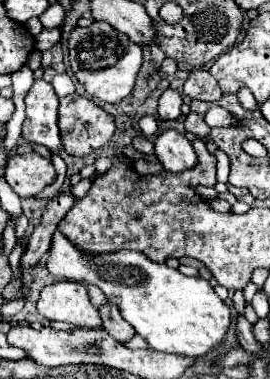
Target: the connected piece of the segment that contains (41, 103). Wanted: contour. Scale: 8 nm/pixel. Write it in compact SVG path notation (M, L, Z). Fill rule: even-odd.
M35 79L31 91L25 97L25 105L27 105L27 117L23 123L23 137L31 143L39 143L45 145L47 149L51 149L53 157L57 157L57 151L61 149L61 135L59 135L59 127L57 127L57 105L59 105L59 97L55 95L51 83L47 83L45 79Z

